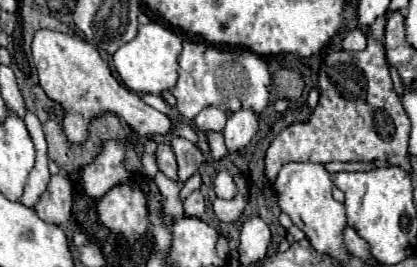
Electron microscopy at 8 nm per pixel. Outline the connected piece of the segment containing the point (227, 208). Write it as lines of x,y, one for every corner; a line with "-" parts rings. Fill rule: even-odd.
236,174
234,176
234,182
238,186
238,192
232,200
220,200
216,198
214,200
214,212
216,216
222,220
222,222
234,222
242,216
242,210
248,202
248,196
246,196
246,178
242,174

